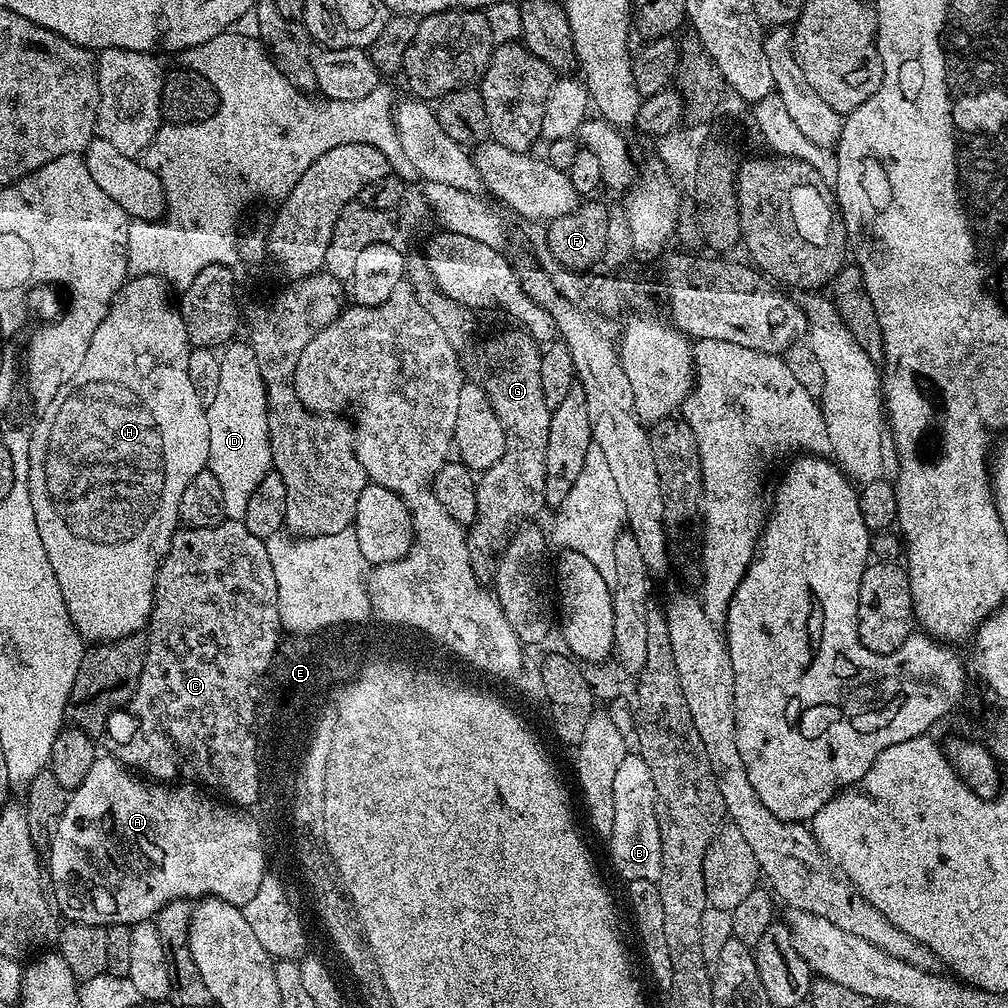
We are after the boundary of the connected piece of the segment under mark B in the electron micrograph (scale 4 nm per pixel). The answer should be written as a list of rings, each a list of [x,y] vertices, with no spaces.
[[[638,754],[622,758],[622,766],[618,766],[618,774],[614,777],[614,830],[607,844],[612,864],[625,881],[659,881],[662,874],[662,838],[656,817],[654,778],[650,778],[650,766],[646,766]]]

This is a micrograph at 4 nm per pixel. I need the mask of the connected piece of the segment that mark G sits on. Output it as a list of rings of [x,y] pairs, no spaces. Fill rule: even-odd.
[[[511,327],[490,337],[472,356],[472,372],[477,376],[473,377],[486,390],[506,434],[502,458],[483,472],[476,485],[476,520],[466,532],[469,545],[476,550],[484,547],[499,549],[517,525],[529,518],[536,518],[546,508],[546,442],[550,438],[552,409],[546,406],[546,398],[542,394],[542,377],[539,375],[542,370],[541,345],[527,331]]]

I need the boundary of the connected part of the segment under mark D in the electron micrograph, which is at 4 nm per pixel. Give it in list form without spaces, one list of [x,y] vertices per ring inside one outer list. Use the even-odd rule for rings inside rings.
[[[233,342],[219,353],[220,376],[214,402],[206,405],[210,422],[210,454],[208,468],[222,486],[224,515],[230,520],[243,521],[250,494],[267,472],[273,471],[268,433],[268,403],[266,386],[258,370],[251,343]]]

